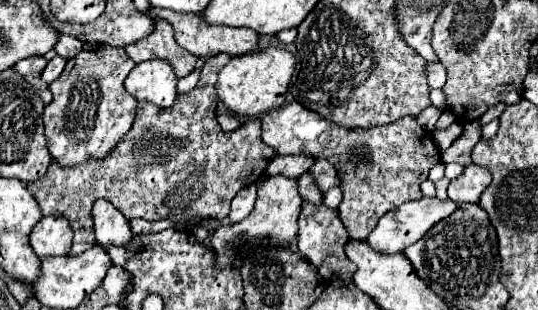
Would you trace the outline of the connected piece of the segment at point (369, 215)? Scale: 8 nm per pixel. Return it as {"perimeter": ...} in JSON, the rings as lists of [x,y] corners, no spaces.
{"perimeter":[[[291,102],[263,116],[263,142],[273,146],[277,154],[303,154],[329,160],[339,176],[343,202],[339,218],[353,240],[365,240],[375,222],[397,206],[419,200],[423,194],[419,184],[427,180],[429,170],[441,162],[433,136],[425,132],[415,116],[403,116],[387,126],[373,128],[341,128],[335,122]]]}

